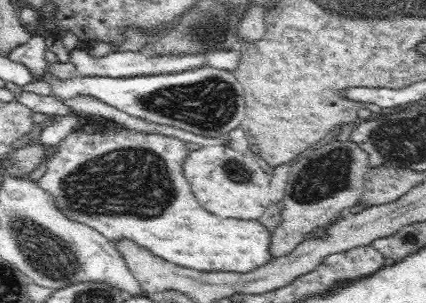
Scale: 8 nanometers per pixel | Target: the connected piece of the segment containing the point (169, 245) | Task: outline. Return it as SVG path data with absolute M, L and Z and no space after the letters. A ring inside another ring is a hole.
M102 127L88 133L79 129L62 139L50 161L46 161L46 171L33 182L53 199L64 217L86 224L112 243L129 239L159 258L200 271L245 272L267 262L272 258L267 252L269 230L262 223L249 219L221 219L197 204L180 170L188 151L186 142L160 133Z

